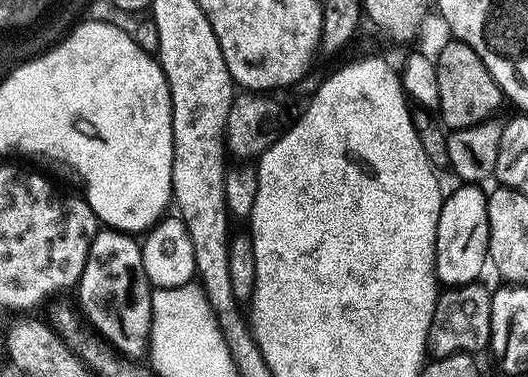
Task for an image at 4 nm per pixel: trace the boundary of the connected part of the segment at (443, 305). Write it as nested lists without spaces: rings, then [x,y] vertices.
[[[477,280],[465,286],[454,286],[439,291],[432,323],[428,329],[428,354],[433,359],[445,358],[451,354],[479,355],[479,350],[487,351],[492,341],[490,332],[490,304],[492,290],[483,286],[483,281]]]

